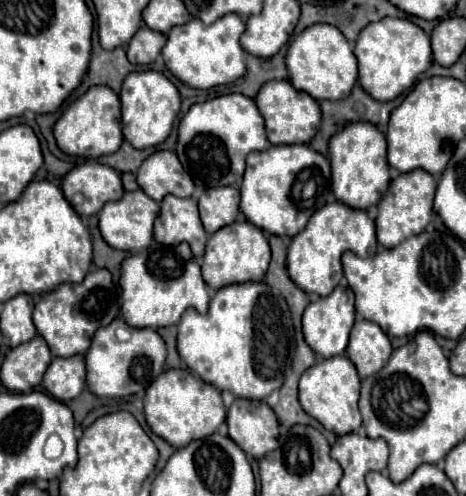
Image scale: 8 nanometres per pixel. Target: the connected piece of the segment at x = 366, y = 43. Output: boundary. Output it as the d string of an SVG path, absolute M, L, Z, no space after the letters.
M385 17L377 23L369 23L355 43L357 57L357 79L359 85L375 99L375 101L391 101L413 87L417 77L427 71L433 63L431 59L431 43L429 35L411 23L409 19L391 19Z

